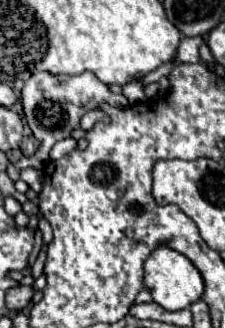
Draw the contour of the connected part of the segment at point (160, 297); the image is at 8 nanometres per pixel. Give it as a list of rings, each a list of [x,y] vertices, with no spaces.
[[[161,245],[145,261],[145,287],[151,291],[153,301],[159,303],[163,309],[179,311],[179,309],[187,309],[191,303],[201,299],[203,277],[199,269],[183,253]]]

